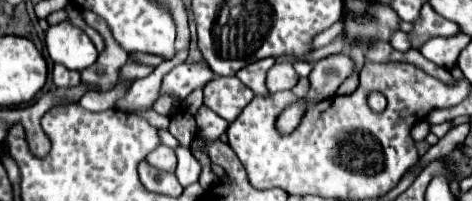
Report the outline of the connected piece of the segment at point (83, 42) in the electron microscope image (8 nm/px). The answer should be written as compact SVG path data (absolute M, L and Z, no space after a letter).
M70 21L50 25L44 35L50 59L54 63L66 65L68 69L82 71L90 67L98 57L98 51L90 37Z

